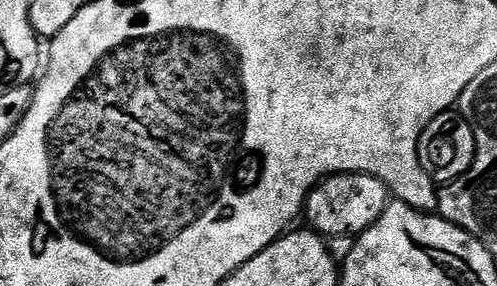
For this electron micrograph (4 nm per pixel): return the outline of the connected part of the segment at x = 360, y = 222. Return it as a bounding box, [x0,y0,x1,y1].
[304,175,391,237]

